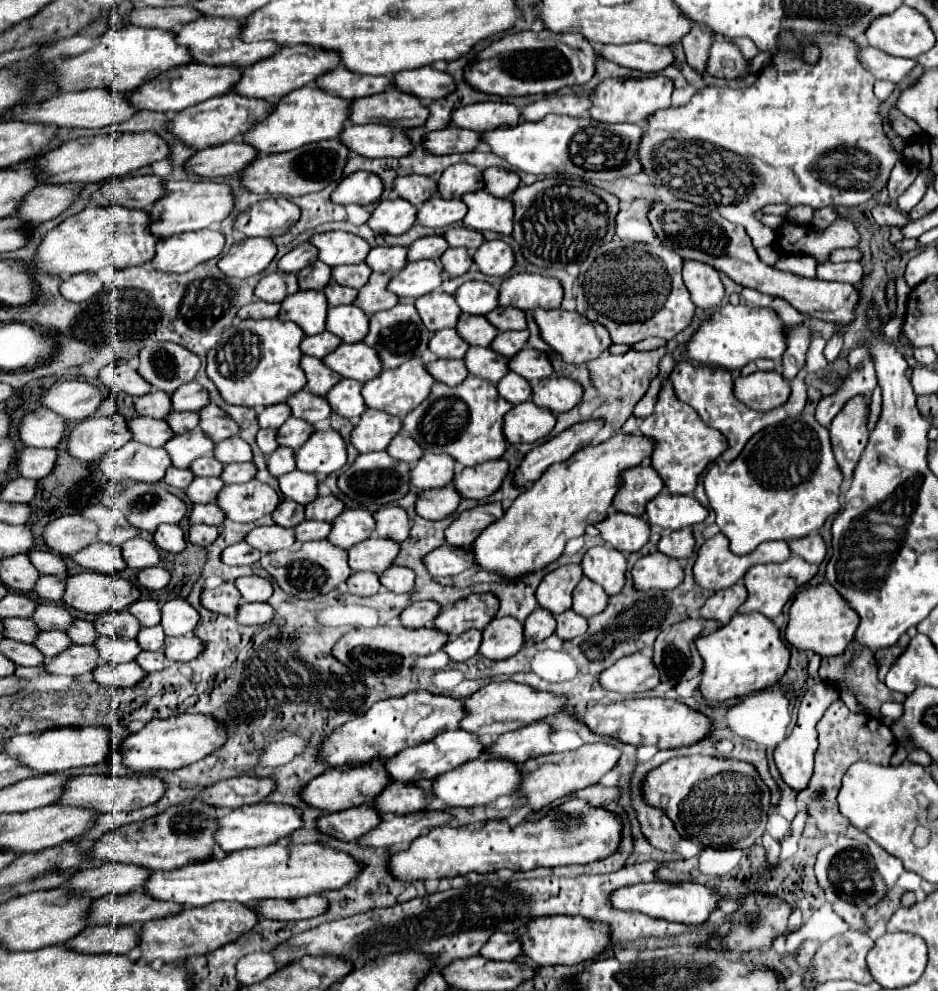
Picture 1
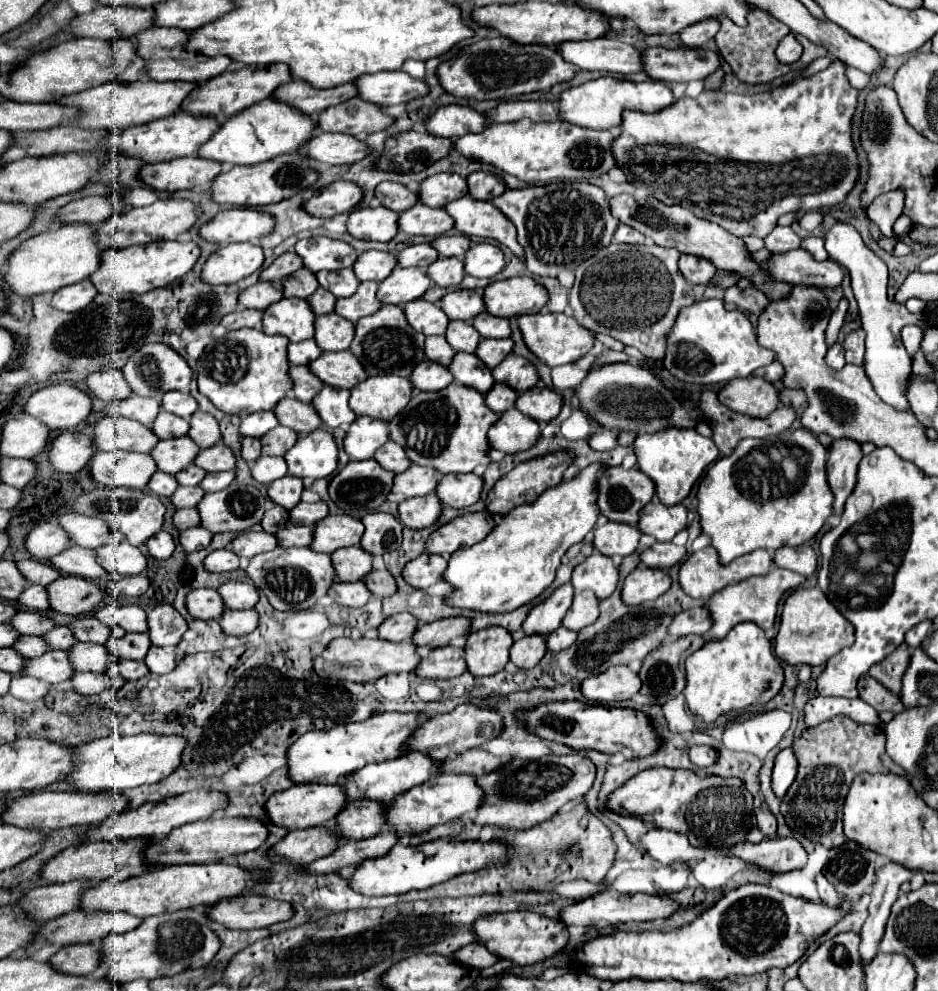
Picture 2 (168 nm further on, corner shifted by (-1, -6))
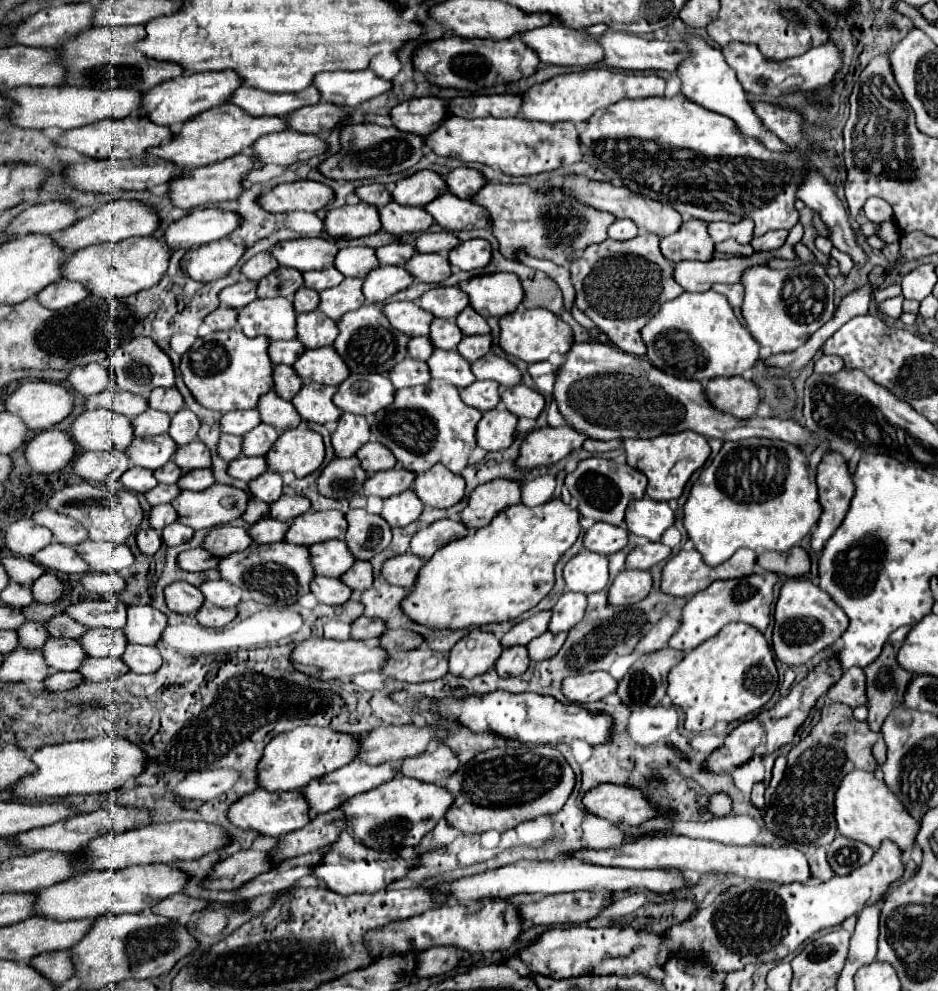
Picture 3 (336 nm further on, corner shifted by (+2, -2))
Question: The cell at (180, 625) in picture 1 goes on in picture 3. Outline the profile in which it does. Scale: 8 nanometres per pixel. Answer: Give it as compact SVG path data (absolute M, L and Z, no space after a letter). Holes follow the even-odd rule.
M153 605L129 607L127 609L127 625L123 631L125 631L129 643L157 645L163 631L167 629L167 625L169 625L167 615L161 613Z

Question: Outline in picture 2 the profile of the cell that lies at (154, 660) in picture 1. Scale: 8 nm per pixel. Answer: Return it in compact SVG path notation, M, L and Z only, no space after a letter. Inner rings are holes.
M110 661L106 667L106 675L134 681L148 675L148 667L144 667L142 661Z

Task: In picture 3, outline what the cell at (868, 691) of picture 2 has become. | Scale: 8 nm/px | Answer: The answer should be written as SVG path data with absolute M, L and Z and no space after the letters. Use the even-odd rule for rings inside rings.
M851 667L831 689L829 699L845 703L849 707L865 705L865 673L859 667Z

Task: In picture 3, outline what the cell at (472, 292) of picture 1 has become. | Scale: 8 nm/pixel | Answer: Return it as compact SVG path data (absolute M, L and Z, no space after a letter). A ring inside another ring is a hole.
M433 287L421 295L419 305L435 317L455 319L469 305L469 295L461 293L459 287Z

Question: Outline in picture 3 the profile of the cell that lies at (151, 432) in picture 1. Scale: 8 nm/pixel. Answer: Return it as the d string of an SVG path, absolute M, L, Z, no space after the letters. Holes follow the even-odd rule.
M95 409L75 419L71 437L85 451L125 451L133 441L133 427L125 415L109 409Z

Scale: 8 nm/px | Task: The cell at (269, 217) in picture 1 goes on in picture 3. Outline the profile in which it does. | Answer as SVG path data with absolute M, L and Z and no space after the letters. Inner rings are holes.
M219 207L195 209L177 223L169 225L165 241L173 251L195 249L229 237L237 229L237 223L241 223L241 215L233 215L233 211L223 211Z

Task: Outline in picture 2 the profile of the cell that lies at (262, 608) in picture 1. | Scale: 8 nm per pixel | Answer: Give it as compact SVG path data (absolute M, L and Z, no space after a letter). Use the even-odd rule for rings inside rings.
M254 609L248 611L224 611L218 619L220 629L226 635L248 635L258 625L258 613Z

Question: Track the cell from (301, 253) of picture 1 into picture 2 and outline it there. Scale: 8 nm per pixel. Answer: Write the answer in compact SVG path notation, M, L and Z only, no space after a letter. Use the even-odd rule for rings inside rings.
M284 253L284 255L276 257L270 267L260 271L260 279L262 281L280 281L280 279L284 279L284 275L290 275L292 271L296 271L300 267L302 267L302 263L296 253Z

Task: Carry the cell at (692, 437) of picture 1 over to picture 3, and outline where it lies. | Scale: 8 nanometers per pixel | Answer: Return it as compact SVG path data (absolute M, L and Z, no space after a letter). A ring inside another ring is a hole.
M681 431L673 435L659 435L655 439L625 439L623 441L625 453L627 453L627 463L649 479L647 493L655 501L671 501L679 499L683 493L685 483L689 477L701 469L711 453L711 447L703 435L697 435L693 431Z

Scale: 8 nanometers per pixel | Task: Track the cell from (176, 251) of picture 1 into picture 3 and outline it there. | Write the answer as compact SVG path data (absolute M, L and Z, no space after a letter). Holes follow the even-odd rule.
M129 237L121 243L91 245L69 255L63 267L63 277L83 283L87 291L97 297L127 297L157 285L167 271L169 257L171 249L163 239Z

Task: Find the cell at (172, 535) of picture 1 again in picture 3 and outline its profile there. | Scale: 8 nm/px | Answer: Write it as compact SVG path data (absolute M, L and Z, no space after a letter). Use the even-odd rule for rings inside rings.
M141 529L137 533L137 545L141 549L141 553L145 555L155 555L161 547L161 535L155 529Z

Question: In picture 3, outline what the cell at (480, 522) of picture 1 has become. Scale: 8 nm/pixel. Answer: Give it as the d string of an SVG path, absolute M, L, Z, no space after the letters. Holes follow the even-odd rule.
M439 519L435 523L431 523L429 527L421 529L415 533L415 537L411 539L411 553L421 557L421 559L429 559L437 549L441 549L443 545L467 537L471 533L469 527L465 527L461 521L453 521L453 519Z

